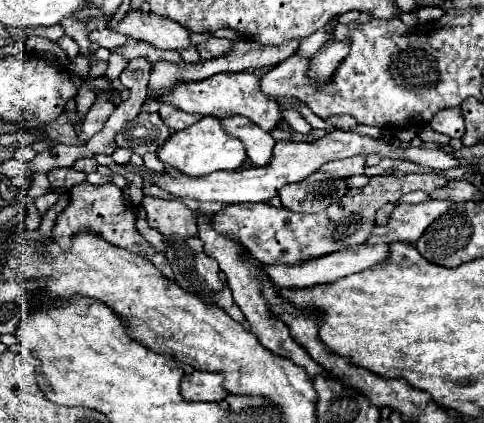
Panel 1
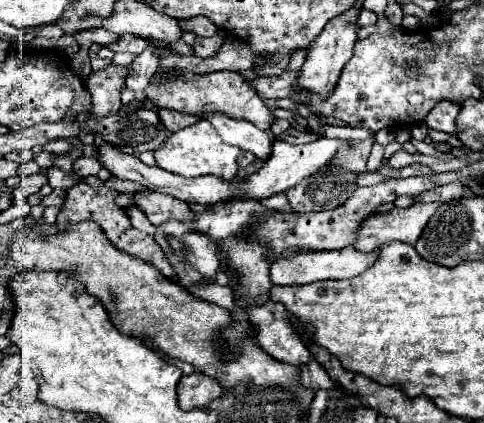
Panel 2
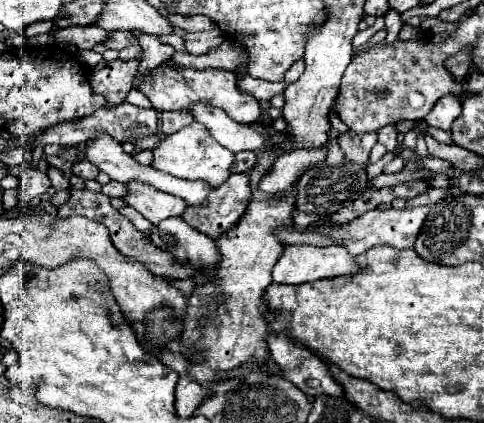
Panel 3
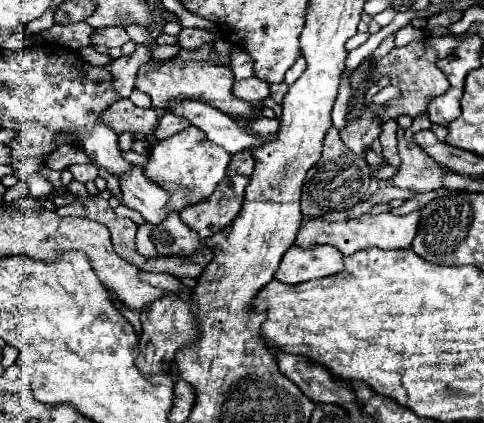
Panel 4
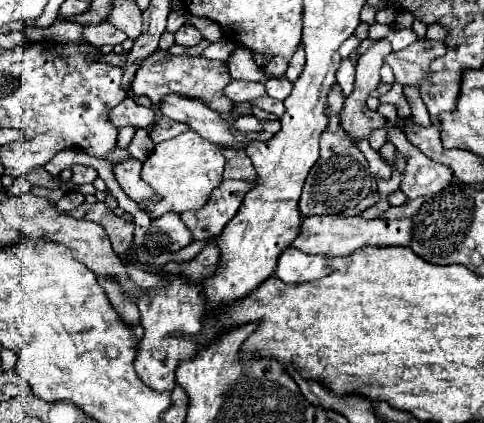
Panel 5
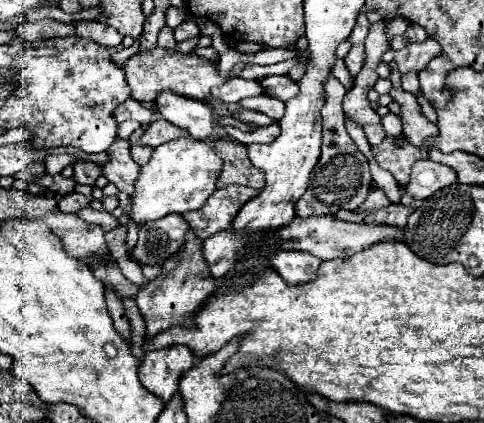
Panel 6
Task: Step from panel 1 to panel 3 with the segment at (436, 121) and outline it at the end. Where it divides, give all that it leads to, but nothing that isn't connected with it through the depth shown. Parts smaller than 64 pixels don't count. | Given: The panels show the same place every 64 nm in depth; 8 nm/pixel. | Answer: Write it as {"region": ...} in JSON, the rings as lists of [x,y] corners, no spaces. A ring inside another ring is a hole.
{"region":[[[442,96],[436,102],[436,108],[432,108],[432,112],[428,112],[424,120],[428,126],[450,130],[450,124],[456,120],[456,116],[460,116],[460,98]]]}

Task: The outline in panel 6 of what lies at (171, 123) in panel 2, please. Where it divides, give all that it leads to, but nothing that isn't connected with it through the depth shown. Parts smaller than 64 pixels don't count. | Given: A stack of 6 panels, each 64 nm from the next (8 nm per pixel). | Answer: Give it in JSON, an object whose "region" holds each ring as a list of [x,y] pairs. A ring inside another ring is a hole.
{"region":[[[156,120],[156,122],[152,122],[148,128],[146,128],[146,132],[142,134],[142,138],[138,140],[138,144],[140,146],[152,146],[152,148],[156,148],[156,146],[160,146],[160,144],[164,144],[164,142],[170,142],[170,140],[174,140],[174,138],[180,138],[180,136],[186,136],[186,132],[184,130],[180,130],[180,128],[176,128],[174,124],[170,124],[168,120]]]}

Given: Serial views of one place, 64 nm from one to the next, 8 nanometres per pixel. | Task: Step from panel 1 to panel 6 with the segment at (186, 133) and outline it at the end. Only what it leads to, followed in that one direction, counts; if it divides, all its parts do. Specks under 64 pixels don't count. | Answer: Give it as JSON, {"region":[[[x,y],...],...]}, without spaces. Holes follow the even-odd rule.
{"region":[[[192,136],[176,138],[154,148],[152,158],[140,168],[136,180],[136,192],[130,196],[132,210],[128,218],[136,224],[160,220],[168,214],[184,214],[188,210],[200,210],[208,196],[216,190],[216,178],[220,176],[222,160],[216,156],[208,142],[194,140]]]}

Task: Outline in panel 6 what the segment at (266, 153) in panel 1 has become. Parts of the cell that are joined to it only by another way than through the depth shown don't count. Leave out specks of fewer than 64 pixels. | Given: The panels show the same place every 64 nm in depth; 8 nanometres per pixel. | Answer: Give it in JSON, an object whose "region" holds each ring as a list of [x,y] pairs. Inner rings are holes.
{"region":[[[160,92],[160,96],[156,96],[156,108],[162,118],[198,140],[206,140],[216,134],[216,120],[210,114],[210,106],[200,100],[188,100],[172,92]]]}

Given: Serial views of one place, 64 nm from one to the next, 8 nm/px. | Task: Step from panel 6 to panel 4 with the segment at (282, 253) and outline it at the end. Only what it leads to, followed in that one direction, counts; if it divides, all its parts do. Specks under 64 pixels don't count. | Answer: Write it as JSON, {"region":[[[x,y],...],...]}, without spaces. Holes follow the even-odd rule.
{"region":[[[294,244],[282,256],[276,278],[284,284],[300,284],[314,278],[332,276],[344,270],[342,258],[344,256],[332,246],[316,246],[312,250]]]}

